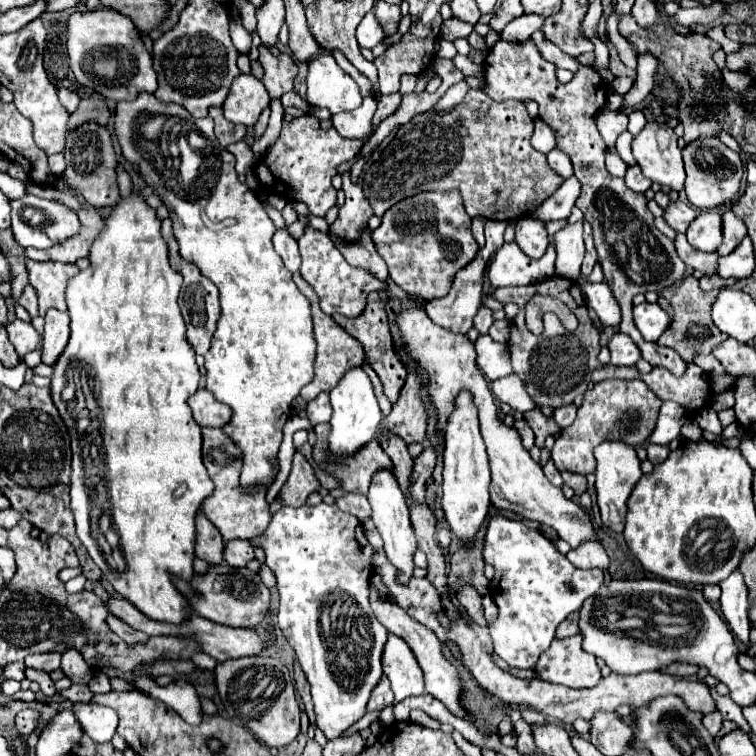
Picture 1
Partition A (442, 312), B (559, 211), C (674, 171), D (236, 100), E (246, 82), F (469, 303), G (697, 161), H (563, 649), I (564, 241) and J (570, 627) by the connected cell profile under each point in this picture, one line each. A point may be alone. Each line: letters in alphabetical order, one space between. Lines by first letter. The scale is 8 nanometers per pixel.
A F
B
C
D E
G
H
I
J

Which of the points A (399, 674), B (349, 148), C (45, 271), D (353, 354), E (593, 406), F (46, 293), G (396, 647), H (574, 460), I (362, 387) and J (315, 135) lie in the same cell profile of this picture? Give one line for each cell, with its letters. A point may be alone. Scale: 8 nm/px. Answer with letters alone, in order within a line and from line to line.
A G
B J
C F
D
E H
I

